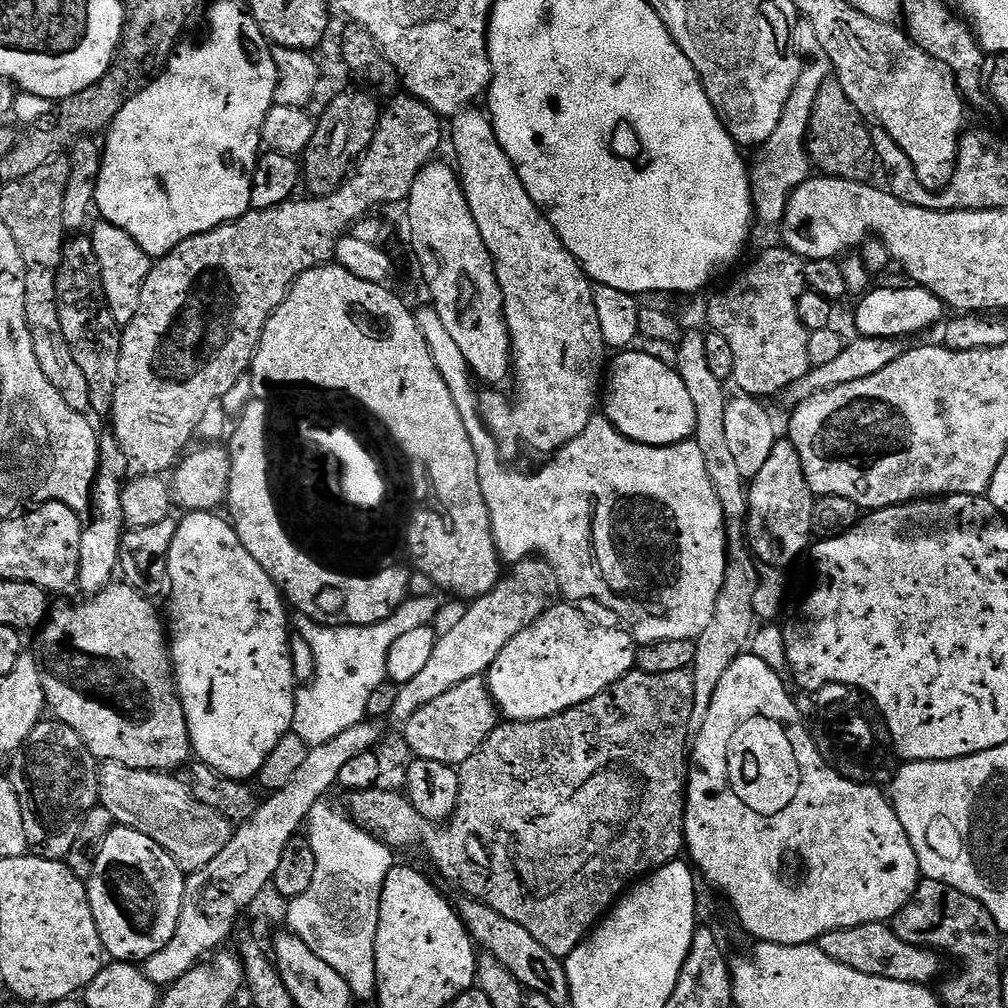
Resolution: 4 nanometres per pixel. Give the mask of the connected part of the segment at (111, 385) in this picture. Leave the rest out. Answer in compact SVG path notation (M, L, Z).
M76 234L65 243L55 274L58 322L62 322L66 346L70 346L70 354L74 354L74 362L82 366L82 374L90 386L91 411L107 417L114 406L114 390L120 381L118 362L122 328L114 314L110 314L106 302L102 290L102 266L98 266L98 254L94 254L91 235Z

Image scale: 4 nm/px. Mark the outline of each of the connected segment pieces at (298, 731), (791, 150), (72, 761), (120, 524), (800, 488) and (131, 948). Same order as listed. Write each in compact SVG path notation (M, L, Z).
M440 596L406 599L390 618L370 626L342 626L329 628L316 624L310 617L297 615L294 620L295 631L314 650L316 676L312 683L297 687L295 700L295 718L292 721L293 735L302 738L309 747L325 745L331 738L363 723L368 713L370 694L387 680L386 658L390 646L397 638L403 638L410 630L418 626L429 626L440 612Z
M800 18L792 25L792 42L802 61L798 82L786 102L786 110L782 110L782 122L778 122L774 134L770 134L770 138L759 145L755 153L757 156L750 160L748 173L754 216L759 223L761 220L764 224L779 225L784 219L786 206L794 190L798 190L798 186L802 186L802 182L813 175L814 165L808 159L808 127L812 121L814 102L818 102L818 92L833 75L830 58L826 50L822 50L822 42L818 42L818 34L814 34L814 26L810 26L808 20Z
M55 718L45 719L33 730L12 762L10 779L18 790L18 802L22 802L22 826L26 826L31 855L64 860L86 814L99 805L101 765L86 750L82 738Z
M111 434L101 435L100 465L98 466L96 481L92 487L92 503L90 505L90 517L92 516L92 521L87 521L84 533L82 534L82 546L80 547L80 578L78 588L81 588L84 594L101 592L102 589L107 588L109 584L113 583L114 577L117 575L120 562L120 538L126 531L124 515L122 514L122 490L129 476L126 456L122 454L120 444L115 436Z
M786 438L777 439L774 450L762 470L748 484L748 542L750 551L761 565L788 570L788 567L807 553L813 539L811 514L815 499L802 474L802 458Z
M119 826L102 842L94 874L86 881L88 901L105 953L116 962L143 962L174 938L182 914L186 873L158 842Z

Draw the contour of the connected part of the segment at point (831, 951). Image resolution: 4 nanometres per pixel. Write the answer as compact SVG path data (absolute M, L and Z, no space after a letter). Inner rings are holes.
M887 923L830 930L820 937L818 946L822 954L826 954L826 958L834 958L834 962L842 962L842 966L850 966L850 970L858 970L874 978L890 978L894 982L925 986L931 985L931 980L941 979L941 953L930 948L919 948L910 942L902 942L902 938L898 938L898 934L894 934L894 930Z

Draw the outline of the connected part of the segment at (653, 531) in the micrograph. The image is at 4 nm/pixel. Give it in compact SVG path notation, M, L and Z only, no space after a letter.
M425 306L424 309L419 309L416 312L416 321L418 330L422 330L422 338L426 338L426 346L430 346L430 354L434 354L434 366L438 366L438 372L445 379L446 386L450 386L454 406L458 406L458 414L462 414L462 422L470 434L470 442L474 446L474 458L478 458L478 483L482 485L482 498L486 498L486 510L490 510L490 526L501 561L505 565L511 566L532 557L542 557L554 570L559 595L565 601L593 600L594 603L609 608L618 619L625 620L625 622L620 622L630 629L637 645L653 644L663 640L695 640L700 636L702 630L706 630L706 626L710 626L710 618L714 618L714 602L718 602L718 594L722 590L722 582L726 574L728 542L724 511L718 502L718 494L714 494L714 486L710 486L710 474L706 474L706 458L702 458L702 450L698 450L695 439L684 440L680 444L671 444L661 448L646 446L626 438L603 414L597 414L592 417L586 430L582 430L582 434L578 434L578 438L574 438L566 447L555 453L549 459L552 461L537 476L523 476L520 472L508 472L507 466L504 465L505 457L496 445L496 439L488 431L488 425L484 423L482 400L478 392L476 396L478 384L462 354L462 349L456 345L454 337L447 332L446 326L443 324L442 318L438 318L435 308Z

